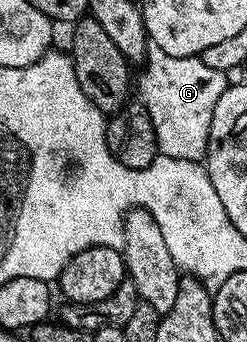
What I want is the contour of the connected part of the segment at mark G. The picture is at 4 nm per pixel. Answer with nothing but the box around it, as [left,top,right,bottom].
[135,46,227,163]

